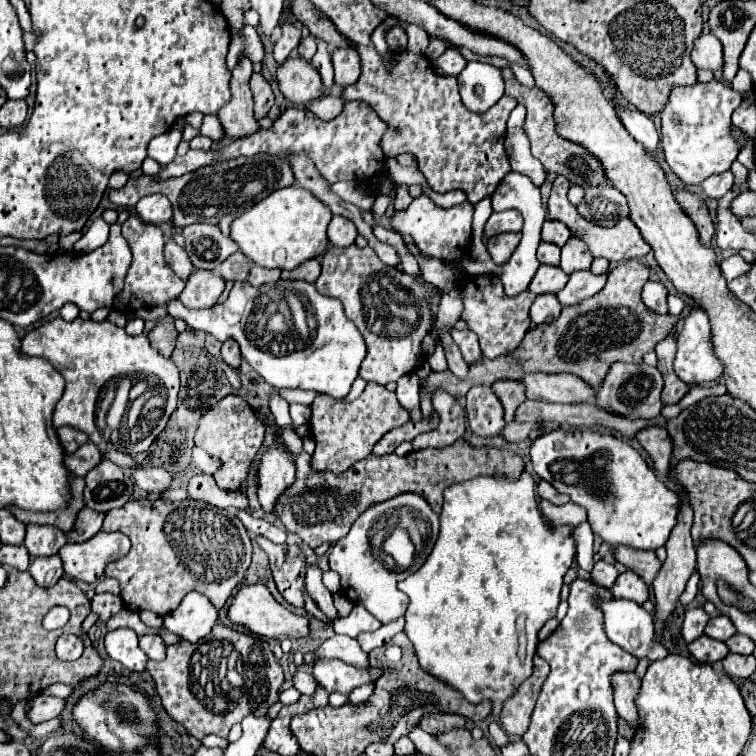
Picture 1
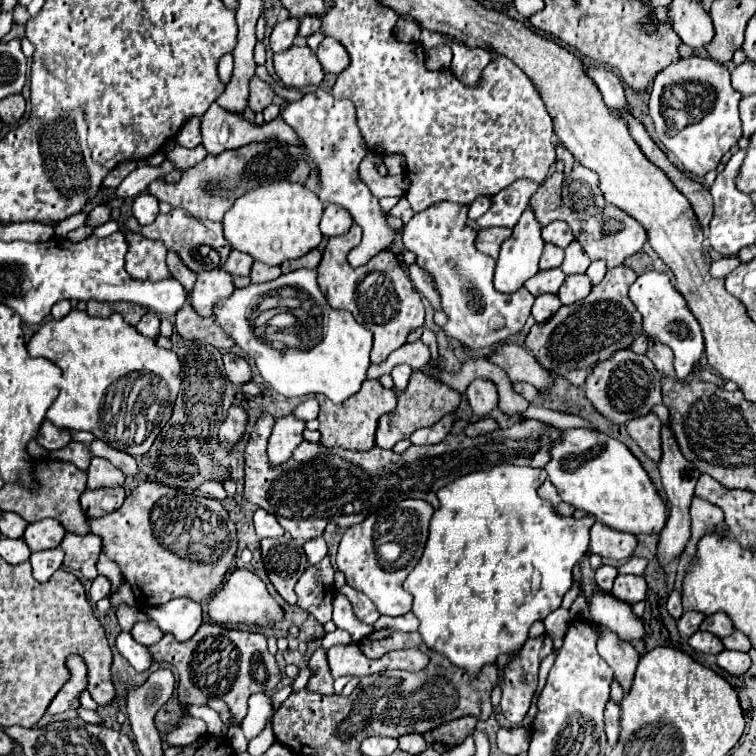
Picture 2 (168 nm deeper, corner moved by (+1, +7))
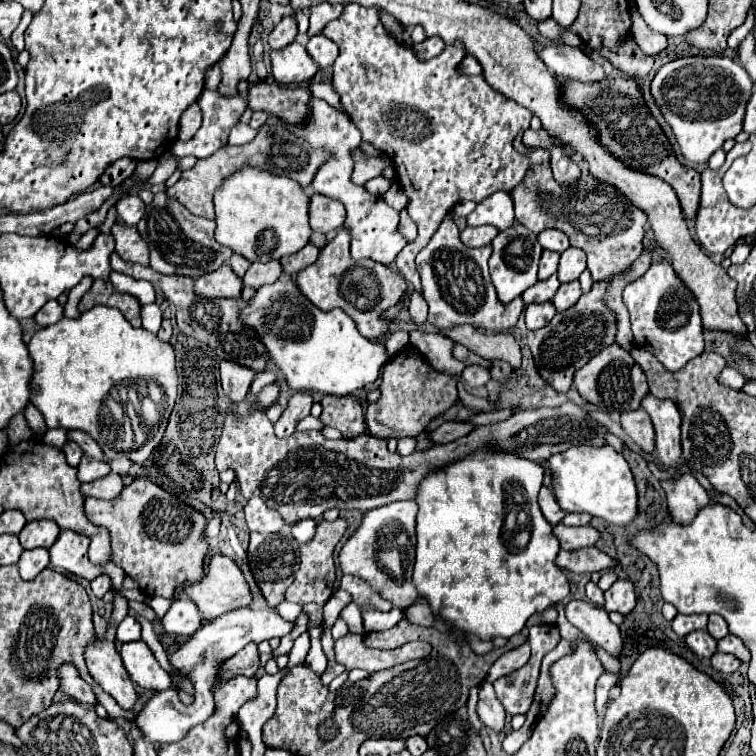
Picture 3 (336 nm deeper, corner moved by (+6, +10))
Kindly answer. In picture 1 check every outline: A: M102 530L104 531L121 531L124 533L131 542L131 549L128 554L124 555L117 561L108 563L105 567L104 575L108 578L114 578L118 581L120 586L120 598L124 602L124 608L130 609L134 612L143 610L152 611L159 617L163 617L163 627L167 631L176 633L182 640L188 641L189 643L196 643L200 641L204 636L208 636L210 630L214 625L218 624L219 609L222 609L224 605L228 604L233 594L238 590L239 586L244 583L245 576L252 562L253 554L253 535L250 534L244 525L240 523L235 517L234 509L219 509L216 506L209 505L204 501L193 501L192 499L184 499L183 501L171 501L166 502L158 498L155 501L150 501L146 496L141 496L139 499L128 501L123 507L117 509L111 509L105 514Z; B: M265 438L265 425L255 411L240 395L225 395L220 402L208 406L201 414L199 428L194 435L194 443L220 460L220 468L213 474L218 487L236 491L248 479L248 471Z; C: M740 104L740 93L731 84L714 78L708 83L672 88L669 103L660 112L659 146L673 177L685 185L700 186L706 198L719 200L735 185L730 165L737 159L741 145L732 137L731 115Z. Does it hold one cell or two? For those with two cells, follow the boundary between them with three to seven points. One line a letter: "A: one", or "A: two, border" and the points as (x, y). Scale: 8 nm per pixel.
A: two, border (218, 609), (204, 594), (197, 590), (191, 590), (176, 608), (163, 618)
B: one
C: two, border (729, 170), (710, 174), (698, 185)

